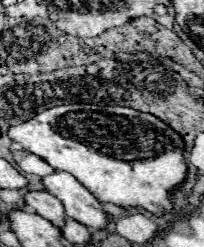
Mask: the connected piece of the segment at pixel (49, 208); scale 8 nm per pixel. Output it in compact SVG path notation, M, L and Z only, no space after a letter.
M32 190L24 196L26 206L40 214L42 218L46 218L48 222L52 222L54 226L64 226L64 208L60 204L58 198L54 198L52 194L48 194L46 190Z

